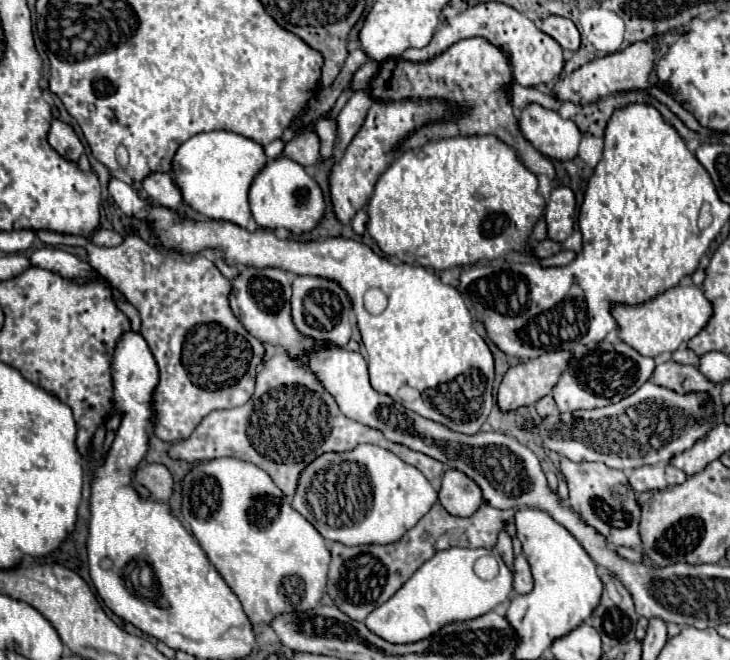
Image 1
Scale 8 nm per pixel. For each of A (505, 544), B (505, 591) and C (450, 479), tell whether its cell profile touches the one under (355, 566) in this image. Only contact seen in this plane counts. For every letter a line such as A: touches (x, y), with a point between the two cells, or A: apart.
A: touches (497, 538)
B: touches (420, 566)
C: touches (456, 515)

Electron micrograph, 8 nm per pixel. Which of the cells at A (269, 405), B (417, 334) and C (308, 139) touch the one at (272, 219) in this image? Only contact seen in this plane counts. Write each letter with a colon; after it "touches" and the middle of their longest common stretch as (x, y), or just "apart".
A: apart
B: touches (266, 229)
C: touches (296, 160)

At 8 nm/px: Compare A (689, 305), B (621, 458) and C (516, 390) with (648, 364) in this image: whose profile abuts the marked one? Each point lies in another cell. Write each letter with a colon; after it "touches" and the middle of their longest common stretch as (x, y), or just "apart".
A: touches (638, 351)
B: touches (607, 404)
C: touches (561, 374)

